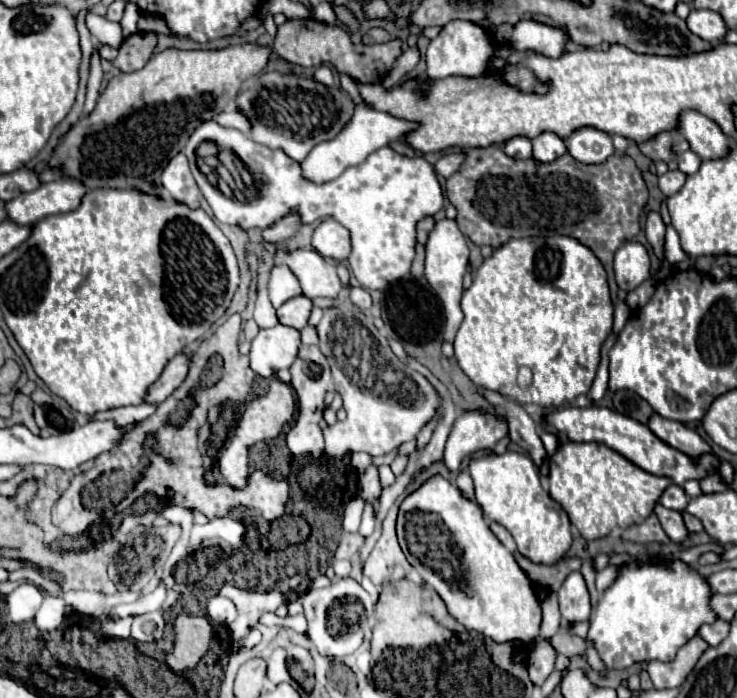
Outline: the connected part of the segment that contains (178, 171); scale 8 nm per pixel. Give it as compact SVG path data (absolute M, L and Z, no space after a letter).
M184 152L176 154L176 158L170 158L168 166L162 172L162 186L170 198L174 198L190 208L200 206L200 190L192 178Z

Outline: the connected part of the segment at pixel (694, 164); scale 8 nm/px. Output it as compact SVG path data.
M688 150L688 152L684 152L684 154L678 156L678 170L690 176L690 174L694 174L700 168L700 162L702 160L692 150Z

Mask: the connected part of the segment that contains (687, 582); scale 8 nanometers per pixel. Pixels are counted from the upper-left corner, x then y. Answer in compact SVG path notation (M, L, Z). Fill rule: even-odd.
M668 562L660 566L624 566L622 574L616 578L616 582L602 592L600 602L594 612L594 620L590 618L590 632L588 640L594 642L594 646L600 652L600 658L610 668L626 668L634 662L648 662L648 660L674 660L678 648L686 644L702 624L714 622L716 614L710 610L710 586L704 582L702 576L698 576L690 566L684 562Z

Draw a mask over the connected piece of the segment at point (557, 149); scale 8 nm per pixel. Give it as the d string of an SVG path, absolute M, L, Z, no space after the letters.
M544 132L532 140L534 146L534 158L540 162L554 162L562 154L566 154L566 144L560 136L552 132Z

